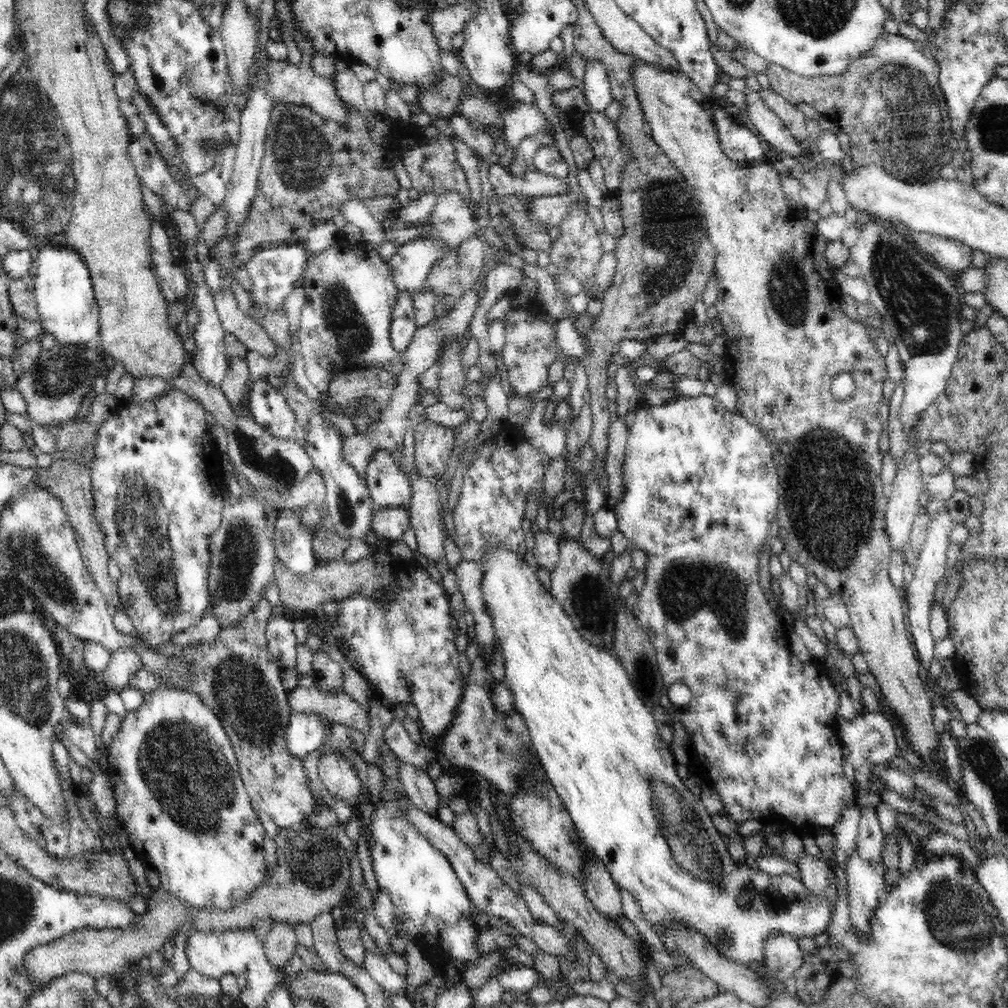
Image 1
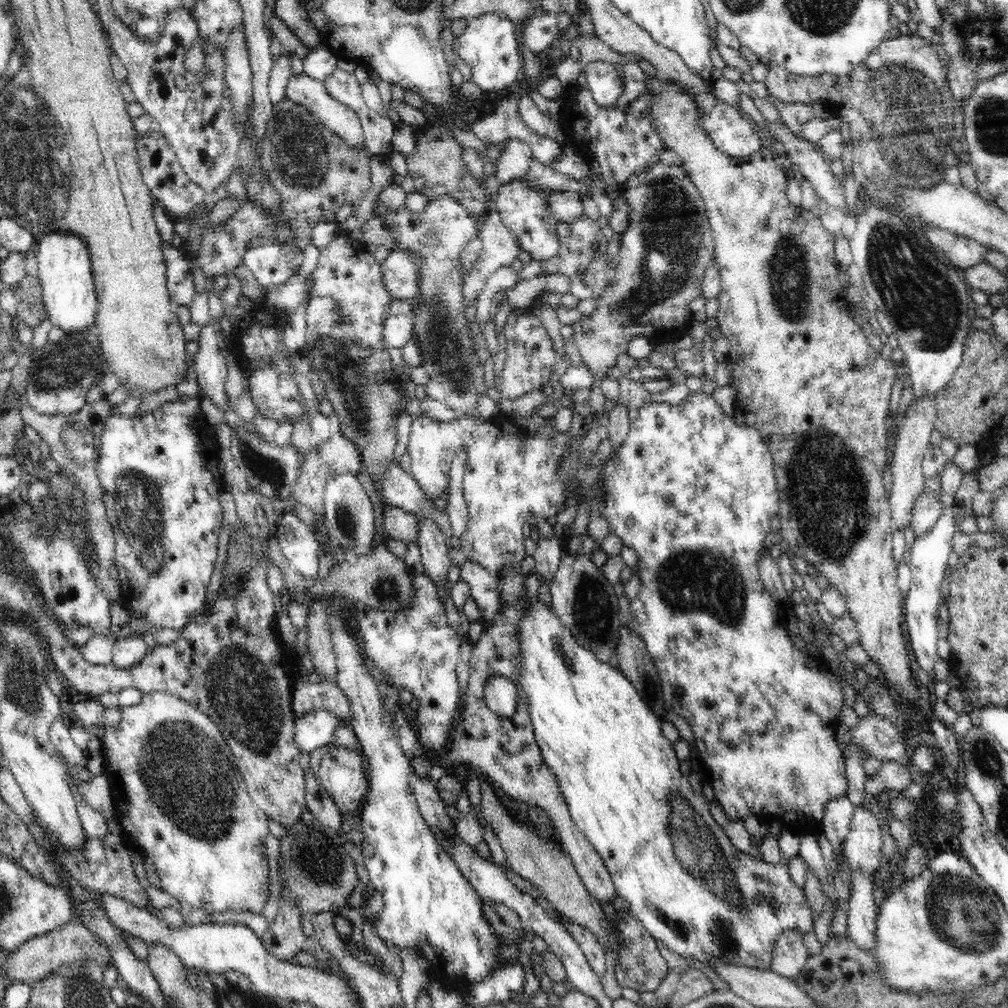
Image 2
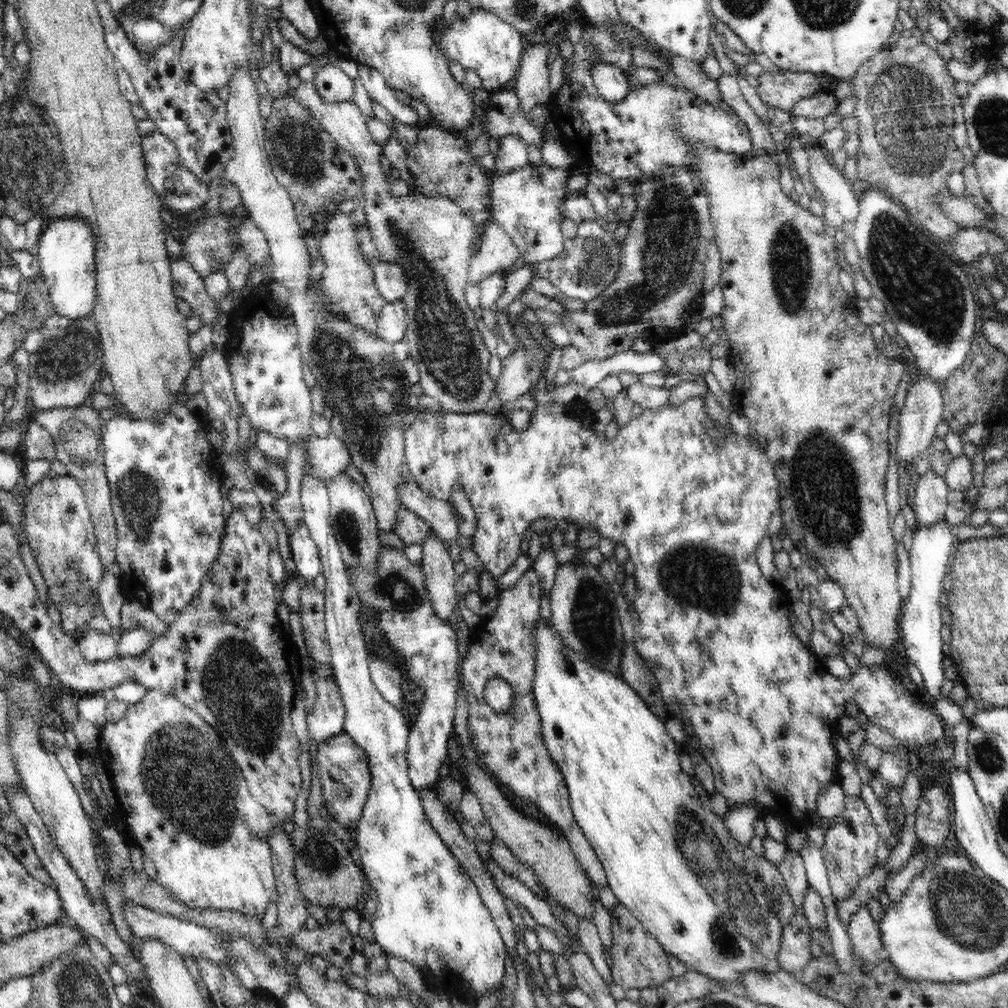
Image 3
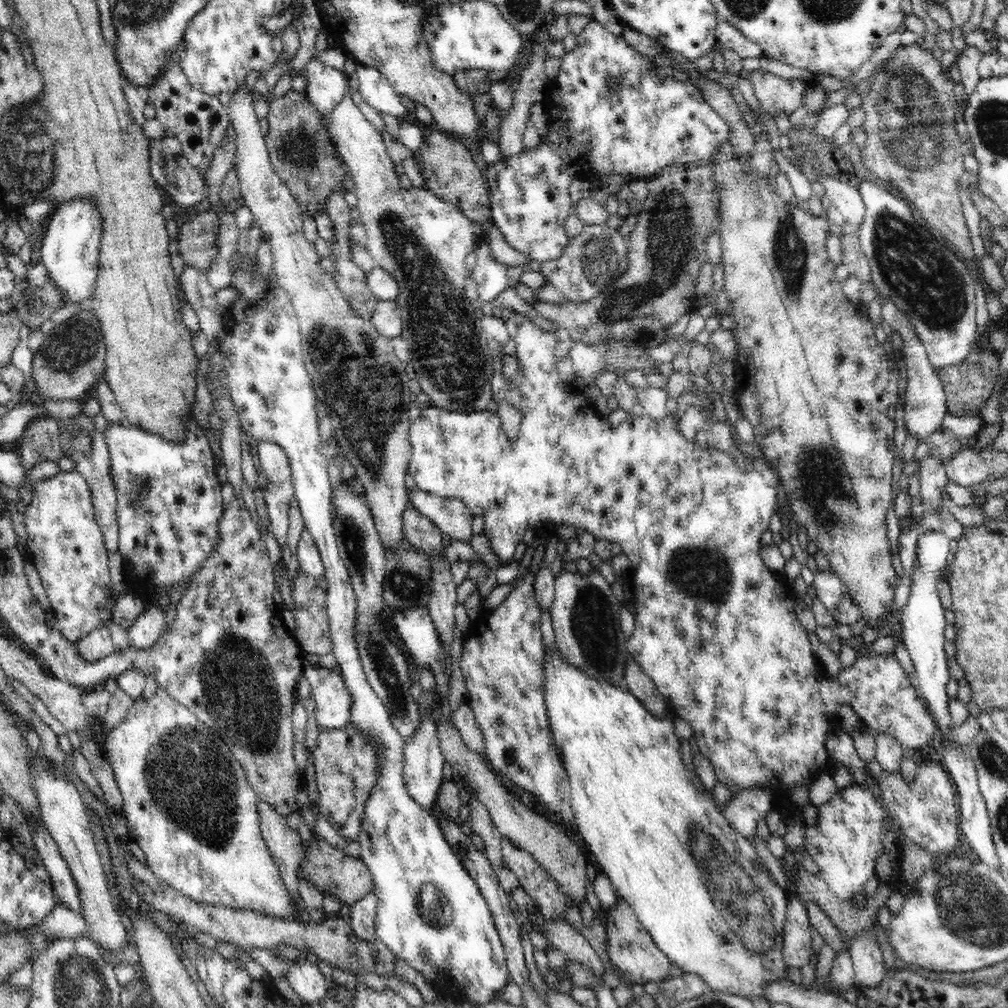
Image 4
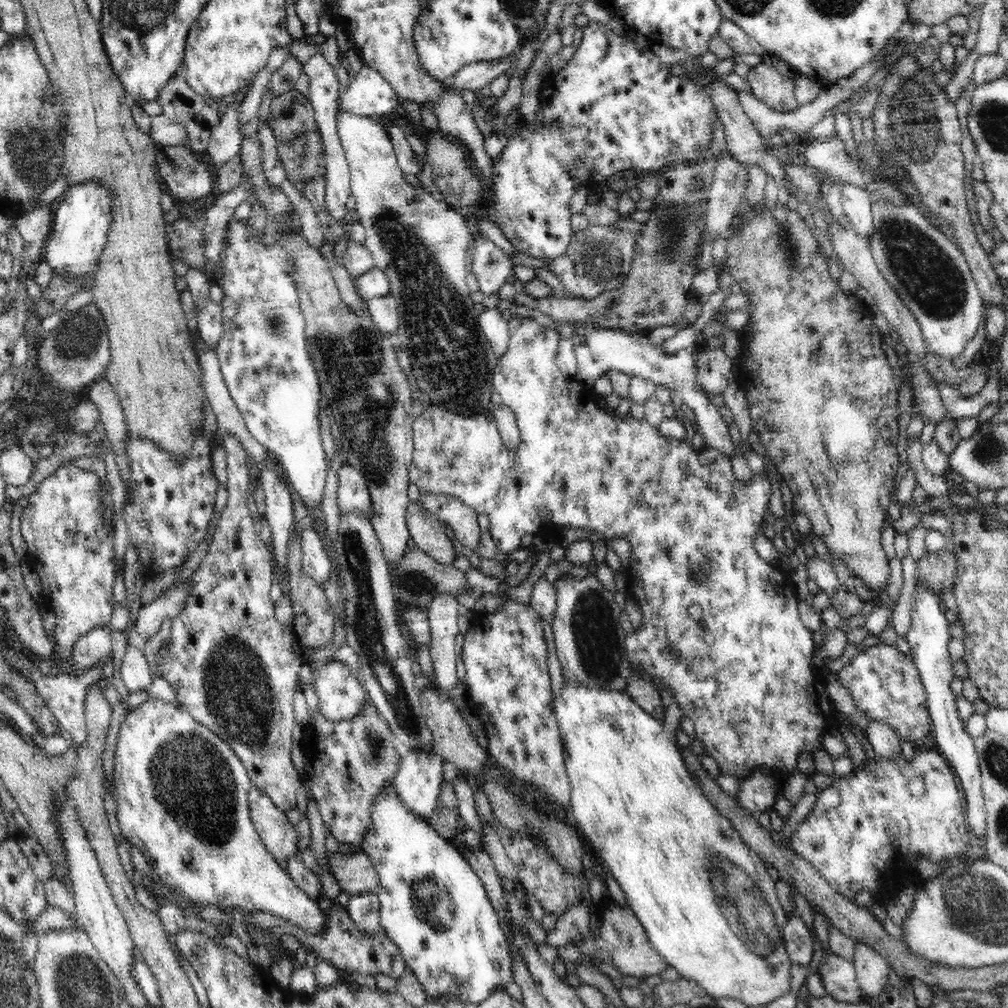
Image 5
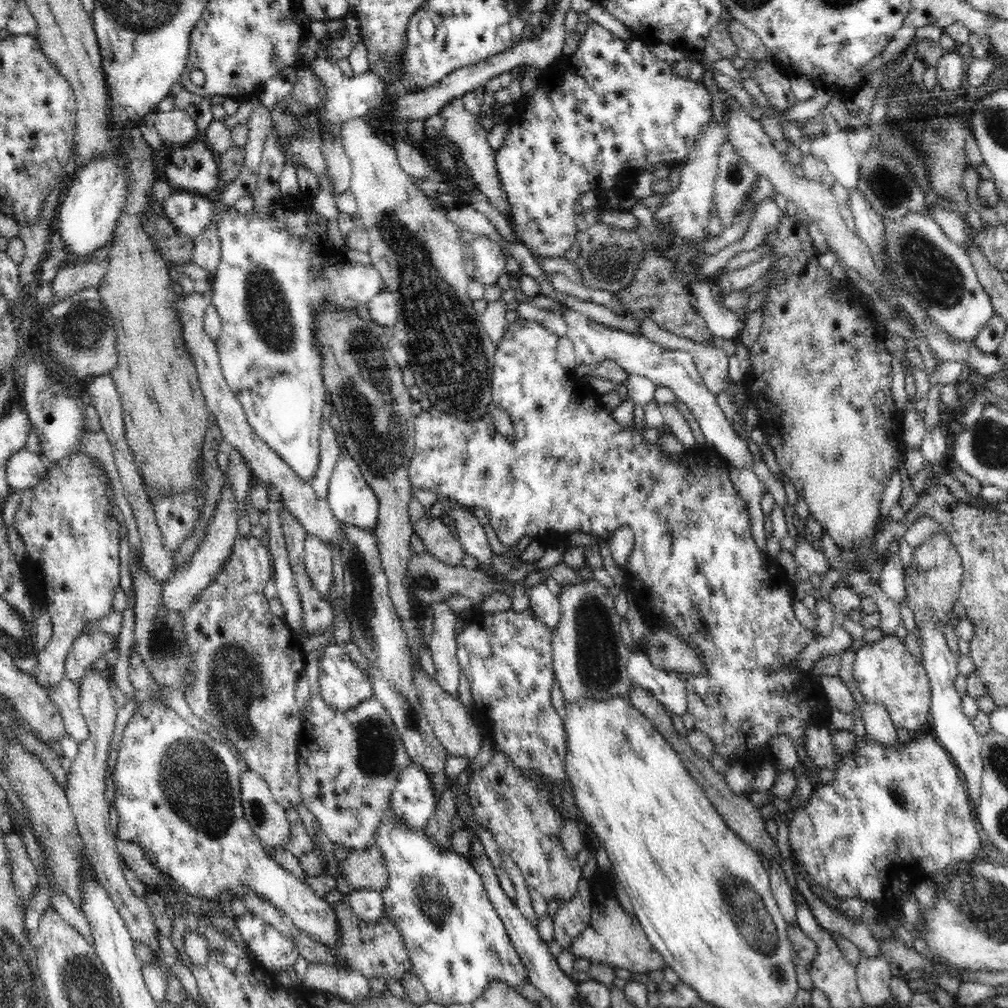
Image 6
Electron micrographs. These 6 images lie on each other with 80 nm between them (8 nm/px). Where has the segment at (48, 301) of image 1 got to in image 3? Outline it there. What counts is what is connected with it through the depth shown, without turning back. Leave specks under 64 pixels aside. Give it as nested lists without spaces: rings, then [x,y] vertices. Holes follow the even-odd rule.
[[[51,219],[39,235],[38,255],[41,278],[48,285],[49,304],[54,314],[72,322],[91,315],[96,300],[96,247],[92,227],[84,220]]]

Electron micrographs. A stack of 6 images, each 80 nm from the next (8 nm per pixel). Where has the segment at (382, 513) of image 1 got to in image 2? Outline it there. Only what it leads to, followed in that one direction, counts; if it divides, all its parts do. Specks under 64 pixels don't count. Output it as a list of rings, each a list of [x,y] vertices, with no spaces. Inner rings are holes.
[[[388,507],[384,511],[383,523],[389,538],[401,540],[406,545],[418,541],[418,517],[403,508]]]

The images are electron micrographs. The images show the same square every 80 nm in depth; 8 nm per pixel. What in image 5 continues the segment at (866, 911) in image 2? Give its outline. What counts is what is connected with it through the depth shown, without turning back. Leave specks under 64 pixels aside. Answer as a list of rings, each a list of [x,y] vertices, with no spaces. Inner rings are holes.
[[[855,943],[853,961],[862,1000],[876,998],[888,985],[889,963],[866,943]]]

